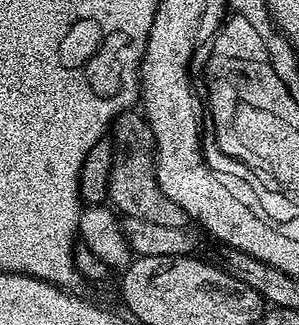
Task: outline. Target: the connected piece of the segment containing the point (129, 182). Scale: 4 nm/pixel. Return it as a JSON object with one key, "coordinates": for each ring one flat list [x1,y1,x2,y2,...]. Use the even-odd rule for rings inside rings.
{"coordinates":[[135,110,122,112,113,121,109,139,113,142,113,170,109,174,107,187,110,203,126,217,141,218,156,225,184,227,185,217,181,206,177,206,177,202,173,202,173,198,161,190,161,182,157,182,155,139,146,119]]}

